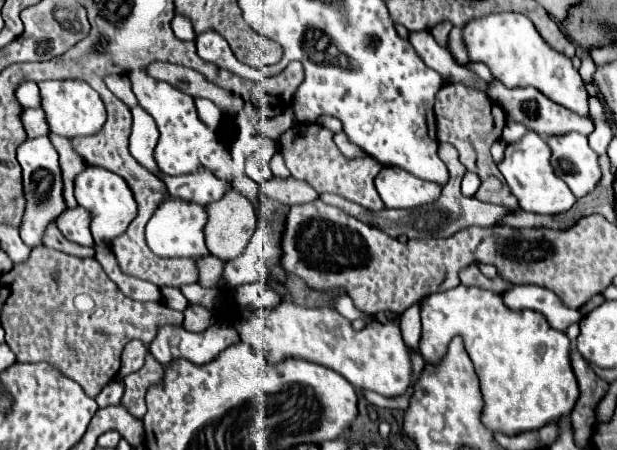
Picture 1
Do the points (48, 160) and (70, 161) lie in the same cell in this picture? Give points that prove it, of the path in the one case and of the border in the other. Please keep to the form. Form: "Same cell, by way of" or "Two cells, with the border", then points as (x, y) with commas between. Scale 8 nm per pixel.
Two cells, with the border (51, 137), (51, 143), (59, 154), (64, 185), (63, 197), (68, 208)

